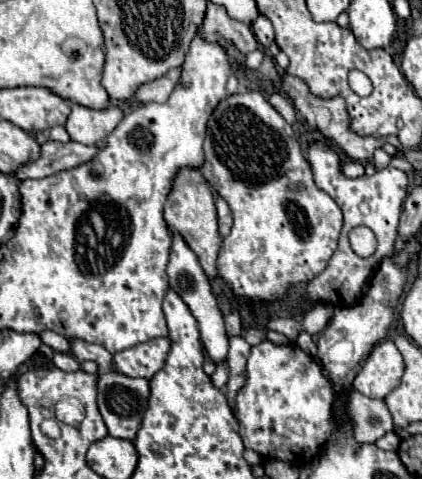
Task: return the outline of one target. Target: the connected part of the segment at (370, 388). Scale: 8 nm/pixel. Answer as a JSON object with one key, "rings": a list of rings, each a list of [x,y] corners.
{"rings":[[[383,339],[369,351],[365,363],[353,379],[353,387],[373,399],[385,399],[403,375],[403,359],[391,339]]]}

